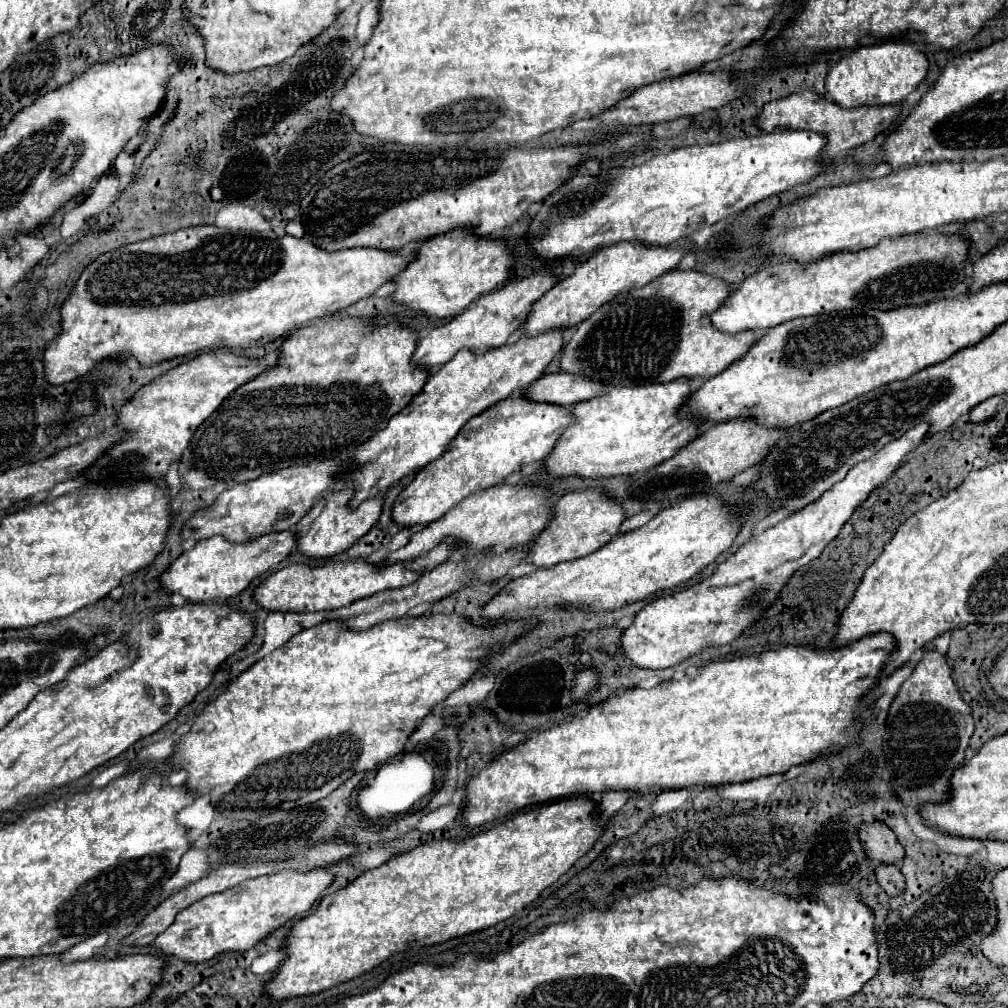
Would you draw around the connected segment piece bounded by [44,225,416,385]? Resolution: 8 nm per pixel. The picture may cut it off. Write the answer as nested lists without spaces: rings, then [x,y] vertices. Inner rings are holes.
[[[200,225],[200,227],[190,227],[190,229],[180,229],[174,233],[166,233],[166,235],[158,235],[146,241],[138,241],[138,243],[130,243],[126,247],[118,247],[110,253],[100,255],[96,261],[92,261],[84,273],[80,275],[74,291],[70,293],[68,301],[62,305],[60,313],[62,313],[62,335],[56,337],[44,353],[44,367],[46,367],[46,379],[54,385],[62,385],[68,381],[74,381],[82,375],[86,375],[88,371],[94,369],[96,363],[116,355],[116,353],[130,353],[132,357],[138,359],[138,363],[142,365],[154,365],[160,363],[164,359],[174,359],[174,357],[182,357],[182,355],[192,355],[196,351],[204,351],[204,349],[224,349],[226,345],[230,349],[248,349],[248,347],[258,347],[258,345],[266,345],[268,341],[274,341],[286,333],[290,333],[296,327],[302,327],[306,321],[312,319],[322,319],[322,317],[330,317],[336,311],[354,305],[356,301],[372,295],[378,287],[382,287],[384,283],[390,283],[392,277],[396,273],[400,273],[400,269],[404,269],[404,265],[408,265],[408,261],[412,261],[412,257],[416,257],[416,249],[408,249],[408,253],[402,251],[384,251],[384,249],[360,249],[360,247],[352,247],[352,249],[342,249],[340,253],[332,253],[332,251],[324,251],[320,247],[316,247],[312,241],[308,239],[296,239],[290,235],[276,235],[274,231],[268,233],[256,233],[256,235],[244,235],[244,233],[230,233],[224,231],[216,225]]]

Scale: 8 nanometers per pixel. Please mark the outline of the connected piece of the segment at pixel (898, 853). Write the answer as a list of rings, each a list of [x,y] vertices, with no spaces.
[[[862,823],[860,825],[860,841],[870,859],[890,859],[890,863],[904,859],[904,847],[898,843],[896,835],[884,823]]]

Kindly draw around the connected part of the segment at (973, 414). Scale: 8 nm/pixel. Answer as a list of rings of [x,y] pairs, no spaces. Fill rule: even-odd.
[[[990,397],[988,401],[982,401],[980,405],[976,405],[976,409],[970,411],[970,421],[972,421],[972,423],[982,423],[982,421],[986,421],[988,417],[992,417],[992,415],[996,413],[998,405],[1000,405],[1000,397]]]

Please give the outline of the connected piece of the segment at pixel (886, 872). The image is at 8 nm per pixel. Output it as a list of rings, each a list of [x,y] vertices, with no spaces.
[[[880,865],[880,867],[876,867],[876,879],[878,879],[880,887],[890,897],[898,897],[906,891],[906,883],[904,883],[904,877],[902,877],[898,865]]]

